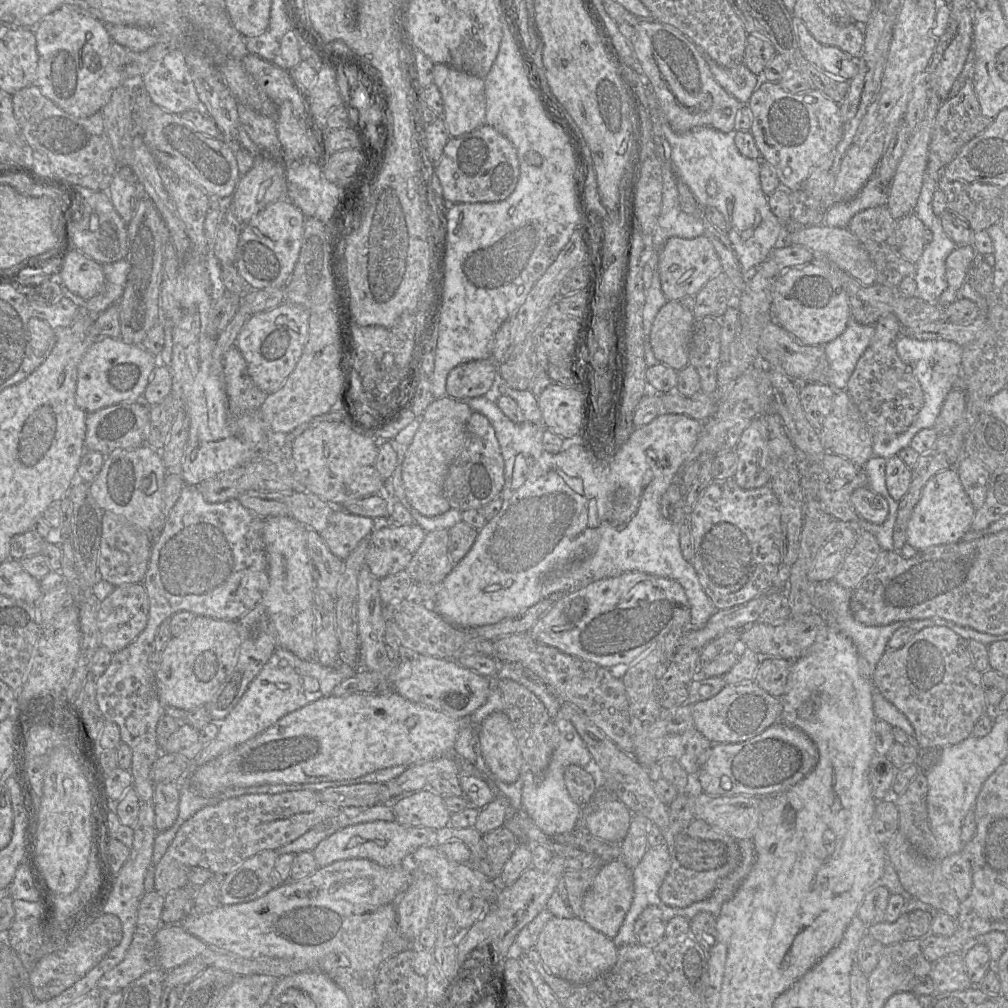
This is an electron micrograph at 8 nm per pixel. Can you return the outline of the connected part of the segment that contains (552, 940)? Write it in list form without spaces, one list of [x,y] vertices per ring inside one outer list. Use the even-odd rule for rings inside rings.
[[[554,916],[545,924],[534,948],[552,974],[574,984],[588,984],[597,979],[609,971],[618,958],[618,948],[613,940],[578,917]]]

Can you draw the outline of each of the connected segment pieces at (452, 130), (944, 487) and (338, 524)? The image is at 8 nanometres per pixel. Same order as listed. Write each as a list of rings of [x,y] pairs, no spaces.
[[[436,63],[433,83],[438,87],[444,106],[442,118],[450,137],[459,137],[485,124],[486,96],[484,79],[443,63]]]
[[[953,467],[942,470],[932,476],[923,487],[907,525],[907,543],[918,551],[957,542],[970,530],[975,511],[957,470]]]
[[[337,507],[330,515],[327,527],[319,534],[329,550],[344,561],[363,539],[369,537],[379,522],[386,521],[354,515]]]

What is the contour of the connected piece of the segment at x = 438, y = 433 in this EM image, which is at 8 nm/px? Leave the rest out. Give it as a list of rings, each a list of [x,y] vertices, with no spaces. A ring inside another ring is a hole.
[[[444,396],[434,399],[421,416],[419,428],[404,456],[402,480],[407,500],[423,516],[438,516],[451,508],[444,495],[444,480],[450,464],[463,446],[472,412],[464,401]]]

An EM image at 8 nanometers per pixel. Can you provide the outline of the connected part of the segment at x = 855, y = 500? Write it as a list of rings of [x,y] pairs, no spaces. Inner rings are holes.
[[[869,487],[854,490],[850,501],[858,516],[867,522],[882,524],[888,516],[889,506],[886,499]]]

